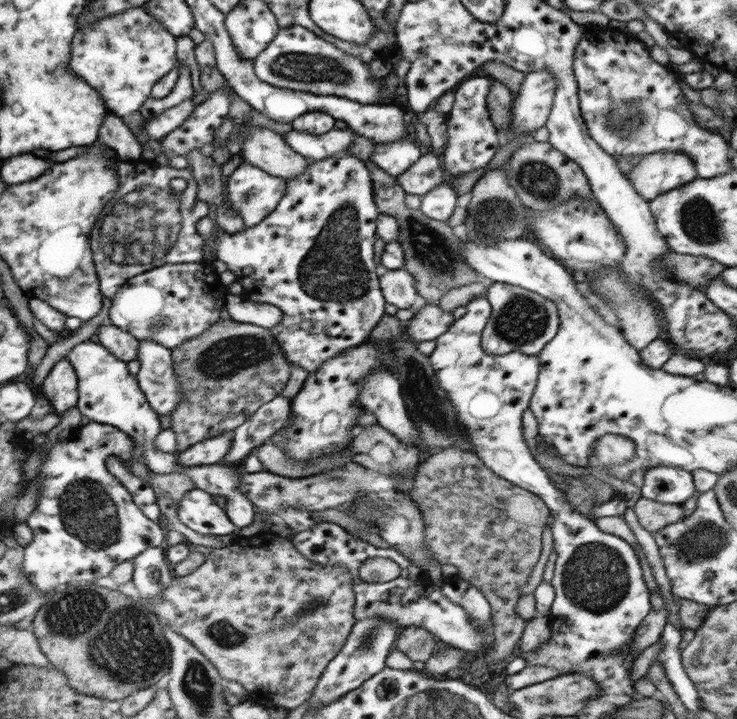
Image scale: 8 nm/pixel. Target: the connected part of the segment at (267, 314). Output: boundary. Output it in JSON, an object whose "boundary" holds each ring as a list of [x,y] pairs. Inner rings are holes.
{"boundary":[[[230,293],[227,314],[234,321],[242,321],[246,324],[255,324],[259,327],[272,328],[283,317],[283,312],[277,306],[268,303],[257,303],[245,299],[242,295]]]}

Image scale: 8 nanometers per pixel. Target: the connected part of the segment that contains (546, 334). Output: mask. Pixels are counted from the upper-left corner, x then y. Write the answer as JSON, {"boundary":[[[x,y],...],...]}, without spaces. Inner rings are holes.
{"boundary":[[[491,282],[485,297],[491,304],[492,312],[481,334],[481,347],[488,354],[499,355],[520,350],[528,356],[538,356],[544,345],[558,332],[558,307],[549,298],[505,282]]]}

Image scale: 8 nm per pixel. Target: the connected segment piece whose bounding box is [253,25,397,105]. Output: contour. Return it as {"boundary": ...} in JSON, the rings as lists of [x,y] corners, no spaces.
{"boundary":[[[294,25],[281,28],[272,42],[254,59],[254,74],[258,80],[276,88],[298,90],[318,96],[336,96],[360,104],[393,104],[395,94],[387,94],[383,78],[372,79],[370,64],[346,55],[307,28]]]}

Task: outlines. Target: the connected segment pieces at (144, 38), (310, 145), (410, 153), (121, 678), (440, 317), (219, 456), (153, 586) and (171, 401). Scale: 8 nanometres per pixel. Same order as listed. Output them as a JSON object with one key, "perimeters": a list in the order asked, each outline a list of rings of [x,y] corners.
{"perimeters":[[[[144,6],[129,8],[120,14],[102,17],[95,23],[82,26],[74,35],[74,52],[70,54],[68,69],[86,84],[95,88],[106,101],[112,114],[122,118],[139,110],[152,96],[153,87],[177,67],[177,42],[173,33]]],[[[333,128],[320,135],[292,129],[284,134],[284,138],[294,152],[310,160],[319,161],[344,154],[345,150],[352,146],[356,135],[351,128],[346,130]]],[[[399,138],[392,142],[376,144],[370,160],[374,161],[388,174],[398,177],[406,172],[421,157],[422,152],[412,141]]],[[[76,582],[55,589],[52,597],[48,597],[44,606],[33,616],[31,629],[50,664],[66,674],[72,688],[90,696],[118,701],[137,690],[156,685],[169,672],[172,649],[165,637],[164,626],[160,625],[158,616],[146,604],[130,600],[125,593],[103,582]]],[[[427,303],[409,320],[404,329],[416,342],[436,340],[455,321],[451,312],[434,303]]],[[[233,432],[220,434],[216,438],[202,440],[176,456],[176,464],[180,468],[217,464],[229,454]]],[[[163,546],[146,549],[133,562],[135,569],[132,581],[141,600],[156,598],[174,579],[175,574]]],[[[141,340],[138,345],[137,372],[142,392],[158,415],[169,416],[178,408],[179,384],[175,377],[171,348],[153,340]]]]}

